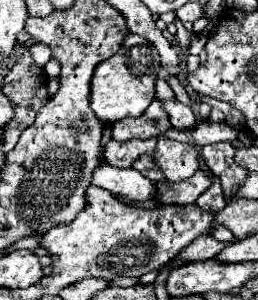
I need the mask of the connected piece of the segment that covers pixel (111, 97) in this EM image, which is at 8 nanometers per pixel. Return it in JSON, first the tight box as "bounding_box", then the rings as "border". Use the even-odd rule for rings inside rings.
{"bounding_box":[91,36,159,122],"border":[[[127,36],[121,50],[101,62],[91,80],[91,108],[103,122],[123,120],[127,116],[139,116],[155,98],[155,80],[159,72],[159,52],[155,46],[139,36]]]}

